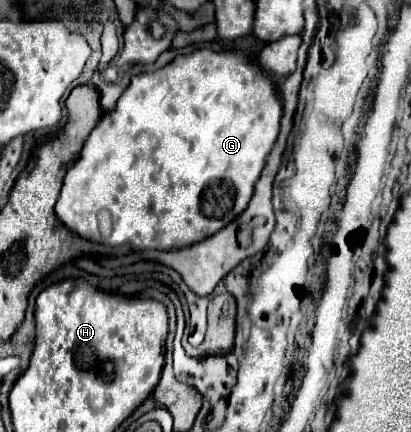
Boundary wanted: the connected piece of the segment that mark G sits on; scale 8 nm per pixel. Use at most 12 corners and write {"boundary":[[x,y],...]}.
{"boundary":[[193,50],[131,78],[55,206],[85,240],[197,244],[249,204],[275,82]]}

